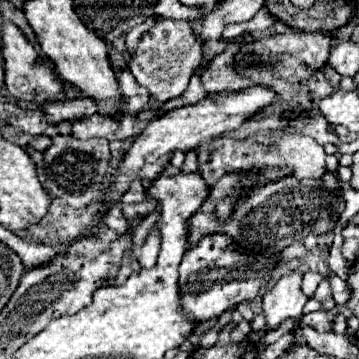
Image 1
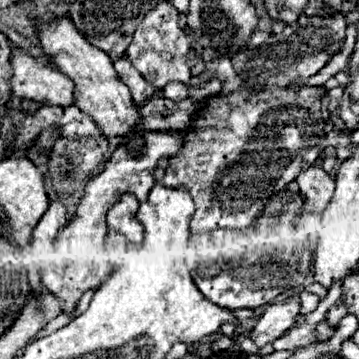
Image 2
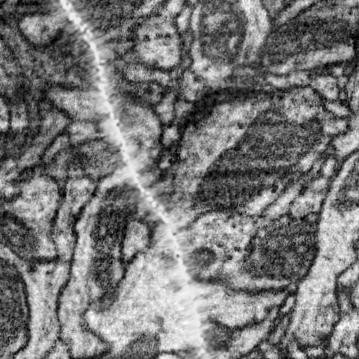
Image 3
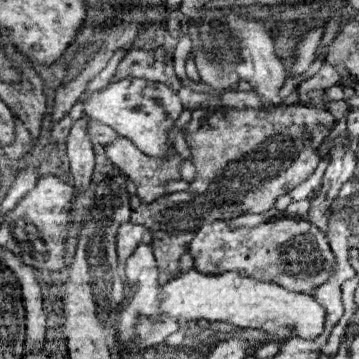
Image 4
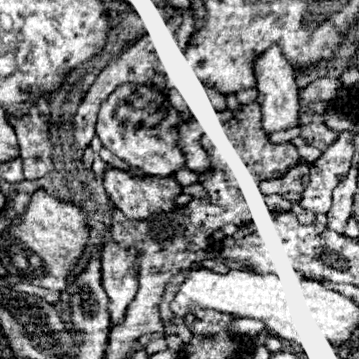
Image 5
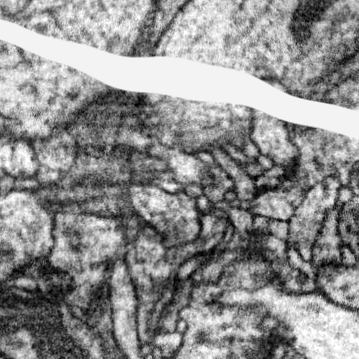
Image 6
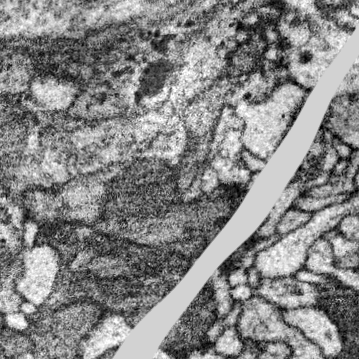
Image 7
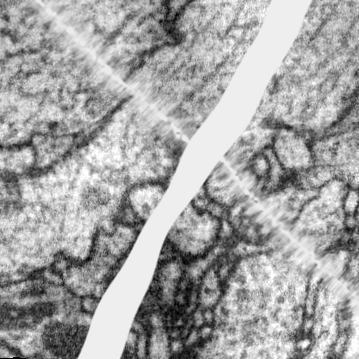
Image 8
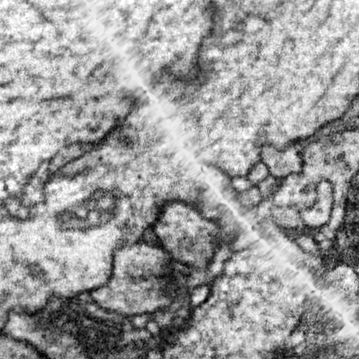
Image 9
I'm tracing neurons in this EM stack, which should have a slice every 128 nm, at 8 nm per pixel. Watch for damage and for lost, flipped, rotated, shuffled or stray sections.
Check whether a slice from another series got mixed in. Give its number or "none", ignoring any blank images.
7

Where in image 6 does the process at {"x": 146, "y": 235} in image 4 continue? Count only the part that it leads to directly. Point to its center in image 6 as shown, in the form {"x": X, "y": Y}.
{"x": 124, "y": 301}

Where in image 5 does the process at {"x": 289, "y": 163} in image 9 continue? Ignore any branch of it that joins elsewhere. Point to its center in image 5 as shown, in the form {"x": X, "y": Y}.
{"x": 277, "y": 94}

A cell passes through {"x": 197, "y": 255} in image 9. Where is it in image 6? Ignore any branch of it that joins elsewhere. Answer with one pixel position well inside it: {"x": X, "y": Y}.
{"x": 177, "y": 213}

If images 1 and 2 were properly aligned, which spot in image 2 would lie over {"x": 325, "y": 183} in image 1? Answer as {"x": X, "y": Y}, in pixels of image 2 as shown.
{"x": 319, "y": 184}

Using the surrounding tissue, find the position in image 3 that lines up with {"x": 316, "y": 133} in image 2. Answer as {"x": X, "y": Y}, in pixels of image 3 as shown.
{"x": 319, "y": 125}

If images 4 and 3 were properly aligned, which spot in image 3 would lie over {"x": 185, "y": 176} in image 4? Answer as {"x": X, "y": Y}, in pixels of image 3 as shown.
{"x": 182, "y": 169}

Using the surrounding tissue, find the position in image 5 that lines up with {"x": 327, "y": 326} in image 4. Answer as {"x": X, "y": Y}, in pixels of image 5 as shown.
{"x": 338, "y": 320}

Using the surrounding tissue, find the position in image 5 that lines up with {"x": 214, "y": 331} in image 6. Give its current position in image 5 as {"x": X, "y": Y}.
{"x": 215, "y": 321}

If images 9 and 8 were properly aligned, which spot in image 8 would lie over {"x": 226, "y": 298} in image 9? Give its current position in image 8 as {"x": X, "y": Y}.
{"x": 241, "y": 303}

